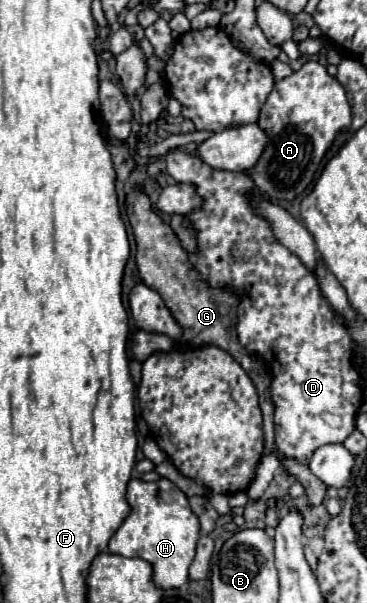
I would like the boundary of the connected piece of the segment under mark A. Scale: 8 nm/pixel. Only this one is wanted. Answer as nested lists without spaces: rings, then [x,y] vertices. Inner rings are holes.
[[[305,62],[291,76],[275,82],[257,124],[267,132],[267,144],[251,170],[251,178],[257,190],[271,202],[291,202],[313,190],[321,160],[331,150],[335,138],[351,126],[351,108],[345,90],[327,74],[325,66]]]

